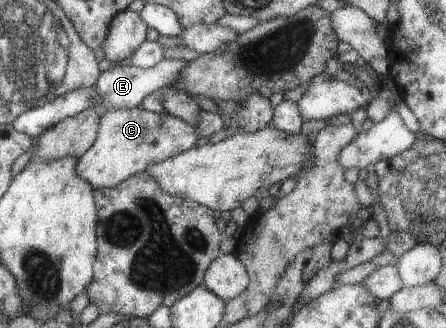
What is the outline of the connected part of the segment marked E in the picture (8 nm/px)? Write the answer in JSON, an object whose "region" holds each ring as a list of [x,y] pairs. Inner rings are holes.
{"region":[[[163,58],[160,62],[147,69],[141,69],[132,65],[122,65],[121,63],[116,63],[113,66],[110,65],[108,69],[101,71],[100,76],[94,84],[97,88],[99,104],[90,108],[94,109],[99,116],[102,116],[107,110],[113,108],[138,107],[144,96],[158,92],[163,87],[174,83],[180,76],[181,70],[186,66],[186,63],[184,59]]]}

